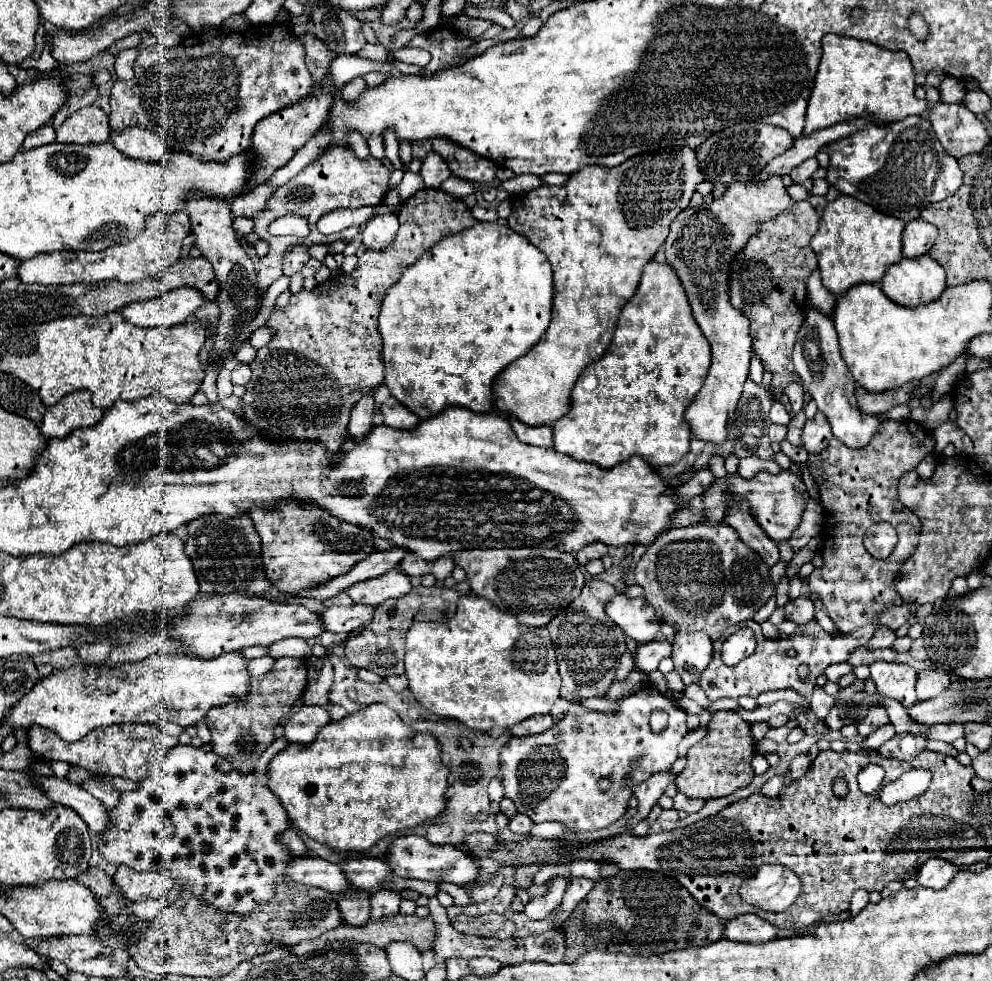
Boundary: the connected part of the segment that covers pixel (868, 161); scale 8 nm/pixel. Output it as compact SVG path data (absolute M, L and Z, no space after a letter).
M906 117L888 125L872 123L856 135L834 141L824 149L830 155L826 181L832 187L904 223L916 219L922 207L952 197L964 177L958 159L940 147L930 123L922 117Z

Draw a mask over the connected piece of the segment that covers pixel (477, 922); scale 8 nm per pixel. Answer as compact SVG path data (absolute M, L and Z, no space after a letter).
M484 913L484 915L456 915L452 927L466 935L478 937L496 937L496 939L510 939L514 937L516 925L508 919L500 919L500 913Z

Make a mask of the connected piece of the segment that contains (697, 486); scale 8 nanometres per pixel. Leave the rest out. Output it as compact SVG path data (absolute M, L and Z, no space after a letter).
M698 469L690 481L686 481L684 485L680 485L678 489L674 489L674 497L682 503L688 503L688 499L696 497L696 495L702 495L704 489L714 481L714 475L710 469Z

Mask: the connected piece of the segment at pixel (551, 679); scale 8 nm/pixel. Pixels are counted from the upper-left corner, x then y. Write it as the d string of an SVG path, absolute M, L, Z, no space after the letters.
M476 595L458 599L458 609L448 621L414 623L406 633L404 663L410 691L424 709L440 717L458 719L474 731L490 731L494 727L510 729L532 715L550 713L558 699L560 675L548 631L544 627L520 625L512 613L500 611L488 599Z

